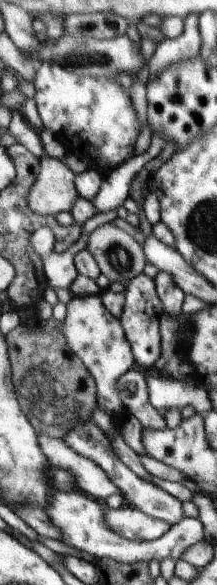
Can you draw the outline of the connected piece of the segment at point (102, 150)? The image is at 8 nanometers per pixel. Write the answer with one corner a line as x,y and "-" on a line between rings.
44,61
38,68
34,97
45,129
54,135
77,134
91,151
100,153
97,163
107,172
134,157
144,120
136,111
129,89
112,77
88,77
56,61

